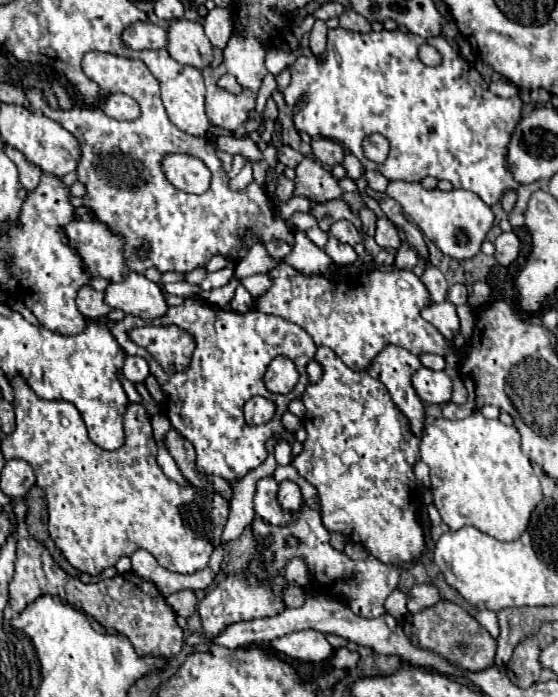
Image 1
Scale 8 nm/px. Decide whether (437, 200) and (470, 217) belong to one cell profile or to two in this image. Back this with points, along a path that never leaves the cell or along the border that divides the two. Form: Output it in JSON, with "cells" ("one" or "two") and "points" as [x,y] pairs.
{"cells":"one","points":[[461,223]]}

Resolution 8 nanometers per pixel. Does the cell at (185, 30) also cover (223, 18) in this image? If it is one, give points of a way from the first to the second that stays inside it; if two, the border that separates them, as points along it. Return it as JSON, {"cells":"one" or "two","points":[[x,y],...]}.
{"cells":"two","points":[[202,24],[204,32],[208,37],[208,40],[210,40],[214,47]]}

